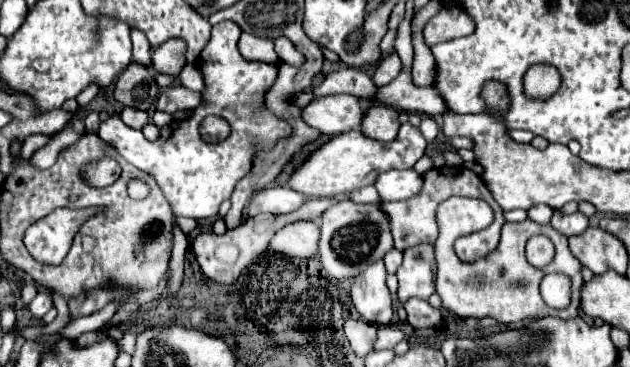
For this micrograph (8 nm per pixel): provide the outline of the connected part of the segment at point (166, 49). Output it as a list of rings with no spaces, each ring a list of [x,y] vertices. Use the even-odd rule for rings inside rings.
[[[168,40],[162,46],[154,48],[154,52],[152,52],[152,66],[154,66],[154,70],[160,72],[160,74],[178,76],[182,66],[186,64],[184,52],[186,52],[184,40]]]

